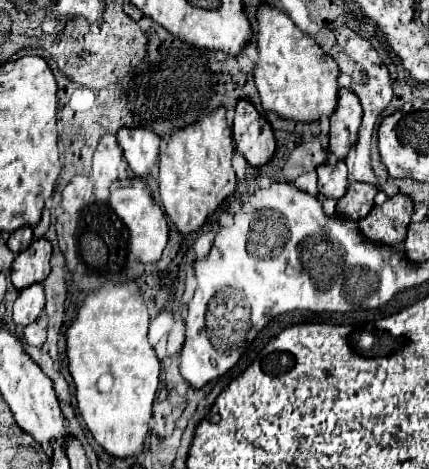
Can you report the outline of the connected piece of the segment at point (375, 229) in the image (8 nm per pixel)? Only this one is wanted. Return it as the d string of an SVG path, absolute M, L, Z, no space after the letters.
M395 194L385 204L375 206L369 216L359 220L359 228L371 242L397 246L407 236L407 226L413 216L413 200L407 194Z

